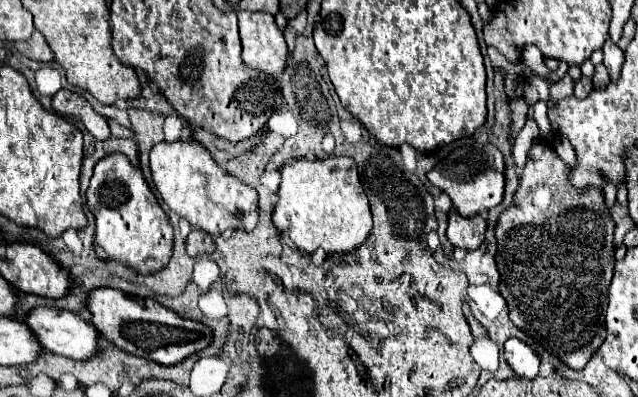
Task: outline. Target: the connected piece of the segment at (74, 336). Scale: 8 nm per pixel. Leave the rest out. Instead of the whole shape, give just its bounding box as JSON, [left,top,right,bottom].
[23,306,99,360]

